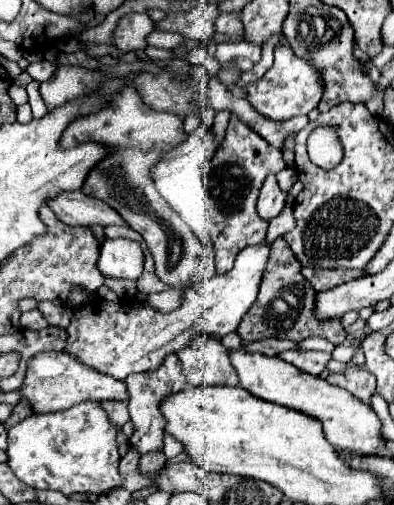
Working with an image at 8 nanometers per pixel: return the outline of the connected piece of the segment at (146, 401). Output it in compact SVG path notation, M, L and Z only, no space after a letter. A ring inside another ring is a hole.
M170 354L164 364L156 370L156 372L142 372L142 374L130 374L126 380L128 386L128 394L130 394L130 418L134 424L134 432L130 438L130 446L138 450L140 456L148 454L148 452L160 452L164 446L164 418L160 414L160 402L164 400L164 396L172 394L172 392L180 392L186 388L186 378L180 370L180 360L176 354Z

